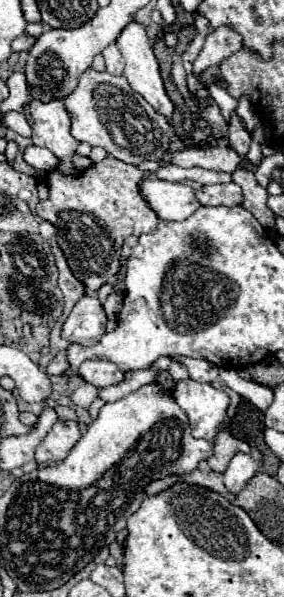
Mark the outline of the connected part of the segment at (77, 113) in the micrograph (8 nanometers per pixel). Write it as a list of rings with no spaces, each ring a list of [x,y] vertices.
[[[92,67],[80,77],[78,87],[64,99],[72,117],[72,137],[86,141],[92,147],[102,147],[108,155],[138,165],[142,161],[160,159],[172,143],[172,125],[164,115],[158,115],[142,95],[138,95],[126,77],[110,75],[108,71],[94,71]]]

